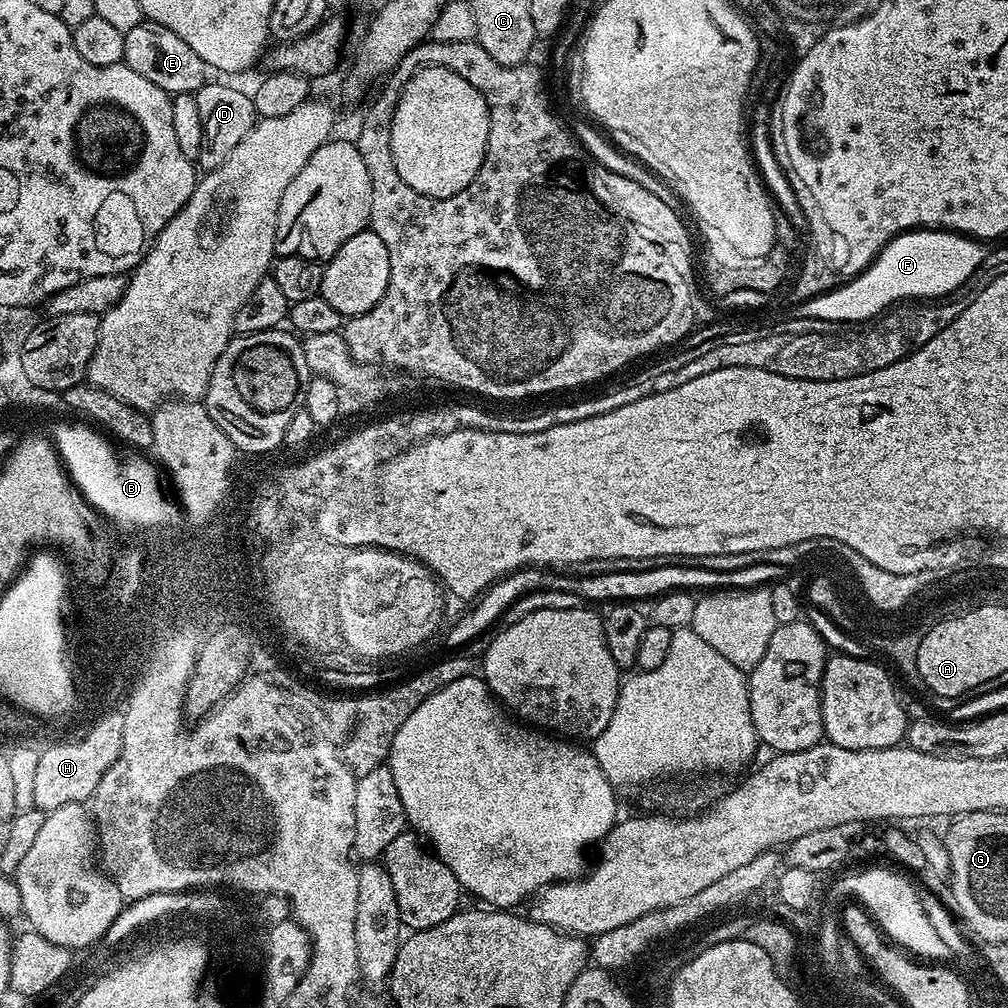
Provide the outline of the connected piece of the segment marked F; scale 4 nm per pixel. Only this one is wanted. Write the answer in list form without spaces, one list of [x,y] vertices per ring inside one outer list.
[[[921,229],[893,238],[863,272],[846,279],[839,286],[810,297],[799,305],[802,320],[871,320],[901,302],[943,298],[963,287],[983,262],[986,253],[977,239],[961,233]]]

